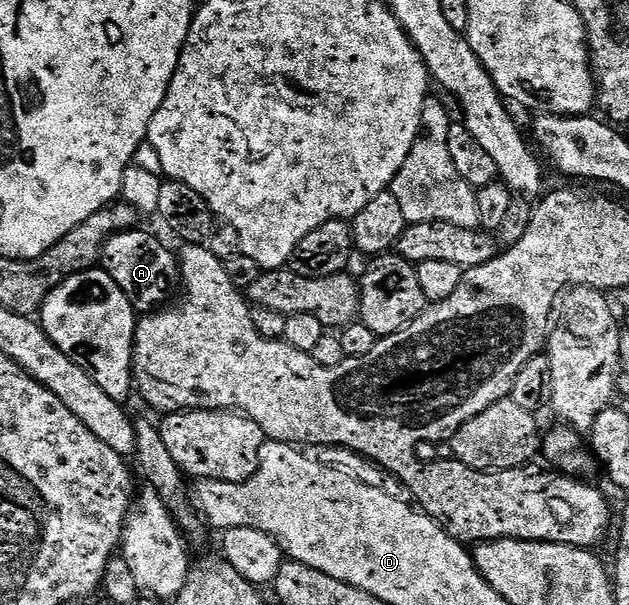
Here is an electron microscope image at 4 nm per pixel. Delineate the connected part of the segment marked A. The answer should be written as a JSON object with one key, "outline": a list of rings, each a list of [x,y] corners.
{"outline":[[[135,227],[127,232],[116,232],[113,236],[108,236],[101,245],[99,268],[115,280],[138,313],[148,314],[170,299],[169,291],[173,284],[175,288],[179,280],[179,260],[175,252],[159,237],[141,231],[140,227]]]}

